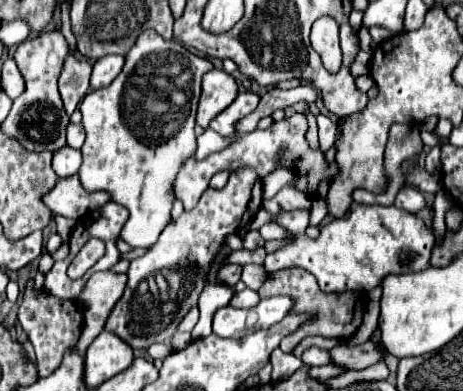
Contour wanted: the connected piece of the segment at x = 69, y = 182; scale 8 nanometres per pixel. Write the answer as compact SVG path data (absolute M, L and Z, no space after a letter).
M78 175L58 179L56 187L44 195L44 203L52 209L54 215L62 215L68 219L78 219L84 213L90 211L90 199L92 199L92 211L100 209L104 203L110 201L110 193L106 191L94 191L88 193L82 185Z

